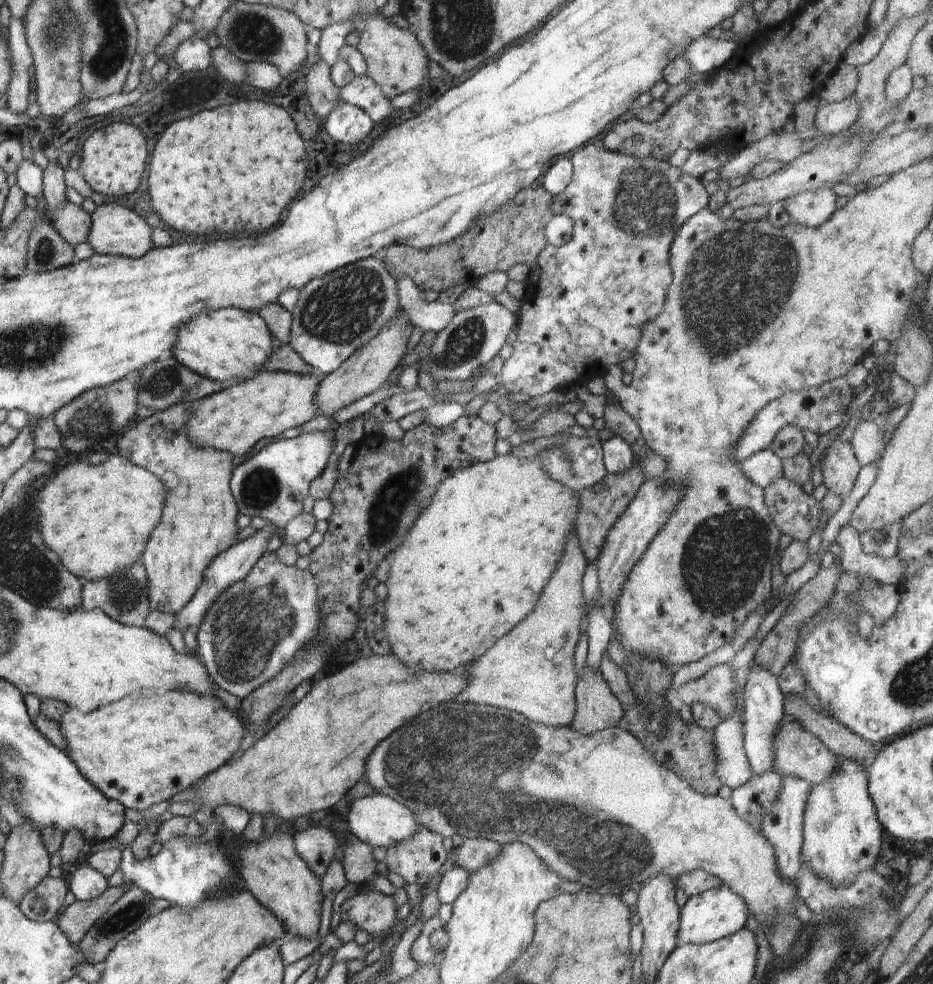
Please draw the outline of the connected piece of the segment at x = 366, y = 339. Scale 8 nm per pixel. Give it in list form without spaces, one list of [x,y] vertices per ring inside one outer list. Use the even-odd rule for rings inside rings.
[[[368,256],[360,262],[348,264],[346,268],[338,268],[334,272],[328,272],[326,276],[314,278],[300,290],[298,302],[290,312],[289,345],[314,372],[321,376],[327,375],[335,371],[350,355],[369,343],[382,327],[397,319],[400,311],[402,308],[397,297],[395,278],[390,276],[384,262],[380,262],[374,256]]]

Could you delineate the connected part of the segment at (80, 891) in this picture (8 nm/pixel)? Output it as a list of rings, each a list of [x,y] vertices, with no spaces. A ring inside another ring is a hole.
[[[87,865],[80,866],[72,874],[69,891],[75,896],[75,900],[91,901],[104,894],[108,887],[107,878]]]

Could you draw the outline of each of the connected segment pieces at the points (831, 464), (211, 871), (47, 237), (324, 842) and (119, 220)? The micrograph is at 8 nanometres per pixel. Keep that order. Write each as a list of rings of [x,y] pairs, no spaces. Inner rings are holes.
[[[838,436],[822,454],[822,476],[827,490],[844,500],[859,478],[859,462],[852,445]]]
[[[178,837],[163,842],[160,853],[150,855],[138,860],[133,855],[130,846],[126,846],[122,852],[121,869],[126,883],[145,890],[153,898],[164,898],[170,902],[170,906],[178,905],[185,913],[196,910],[198,906],[206,902],[204,896],[212,896],[214,892],[226,888],[232,868],[226,856],[226,850],[218,846],[220,839],[215,839],[206,844],[190,846],[190,838]]]
[[[43,216],[29,238],[28,273],[41,273],[68,266],[76,259],[76,250]]]
[[[312,824],[293,836],[293,845],[298,856],[306,861],[310,870],[321,880],[326,872],[326,865],[334,859],[338,840],[332,828]]]
[[[104,203],[97,207],[92,216],[92,232],[87,242],[95,253],[101,255],[118,255],[137,259],[148,253],[150,248],[150,226],[132,210],[126,210],[122,205]]]

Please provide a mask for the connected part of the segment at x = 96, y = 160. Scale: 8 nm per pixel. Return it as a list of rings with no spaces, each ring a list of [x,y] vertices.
[[[114,122],[96,130],[88,137],[80,158],[84,166],[84,178],[94,192],[106,196],[132,194],[146,172],[148,150],[143,132],[132,123]]]

